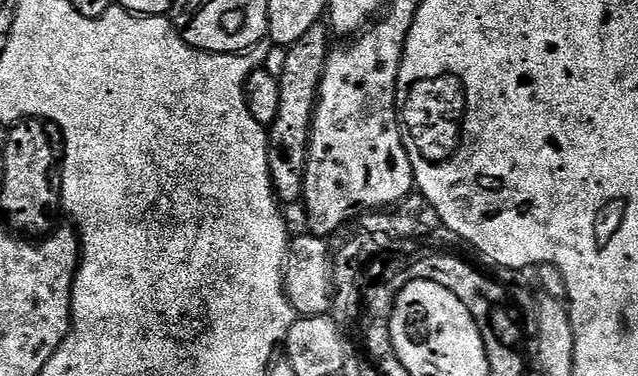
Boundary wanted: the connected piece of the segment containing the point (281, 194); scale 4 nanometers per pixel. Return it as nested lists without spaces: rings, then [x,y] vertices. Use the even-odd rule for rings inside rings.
[[[318,24],[307,28],[295,44],[284,51],[285,59],[279,69],[279,116],[267,127],[269,147],[267,168],[273,185],[273,195],[282,207],[288,208],[302,201],[305,192],[305,168],[309,151],[309,136],[313,127],[313,112],[317,107],[317,89],[331,49],[331,30],[328,25]]]

